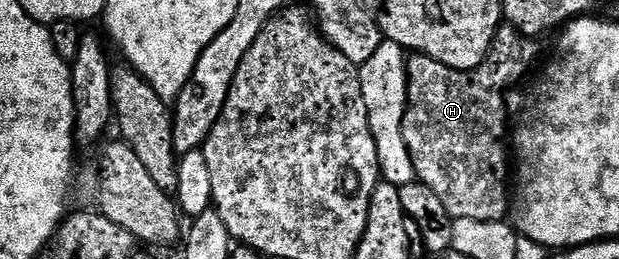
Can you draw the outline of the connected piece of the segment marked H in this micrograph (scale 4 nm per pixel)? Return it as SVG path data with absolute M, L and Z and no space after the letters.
M500 25L495 39L491 45L491 51L487 54L487 59L475 70L450 70L445 64L435 62L423 54L412 53L407 60L407 111L403 117L403 139L405 148L411 157L411 163L415 169L415 176L418 181L424 182L433 192L437 192L437 197L441 204L445 204L445 212L449 212L451 219L461 220L493 220L494 222L504 221L509 214L509 142L503 137L509 134L509 115L507 113L507 93L512 88L520 85L519 81L531 70L531 65L539 58L540 43L533 38L526 38L521 32L517 32L511 26Z

